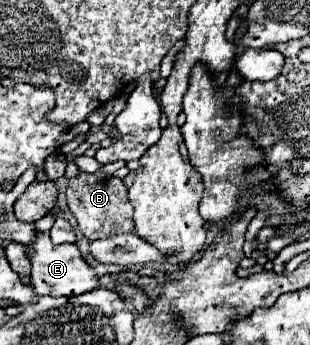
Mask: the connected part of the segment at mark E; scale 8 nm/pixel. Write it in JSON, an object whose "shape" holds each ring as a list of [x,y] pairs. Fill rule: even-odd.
{"shape":[[[38,234],[36,242],[28,246],[32,256],[32,286],[38,296],[74,296],[96,290],[100,286],[100,278],[96,270],[82,258],[76,244],[52,244],[50,236]]]}

